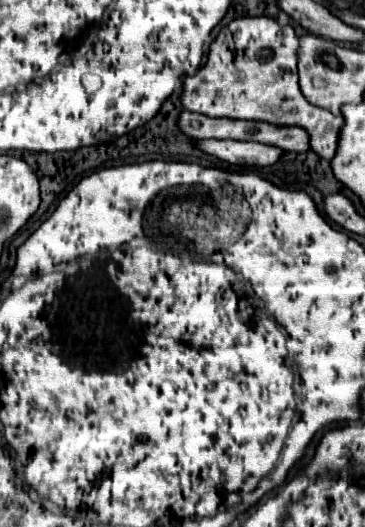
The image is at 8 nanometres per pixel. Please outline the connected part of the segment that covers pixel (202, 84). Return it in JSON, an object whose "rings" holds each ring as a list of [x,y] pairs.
{"rings":[[[242,16],[228,24],[232,40],[226,38],[226,28],[214,38],[208,50],[208,60],[194,76],[186,76],[180,102],[184,110],[200,112],[210,118],[240,118],[262,120],[278,126],[300,126],[310,136],[310,150],[322,158],[332,158],[336,152],[342,116],[334,116],[324,108],[312,106],[300,92],[296,50],[298,36],[290,24],[282,26],[266,16]]]}

